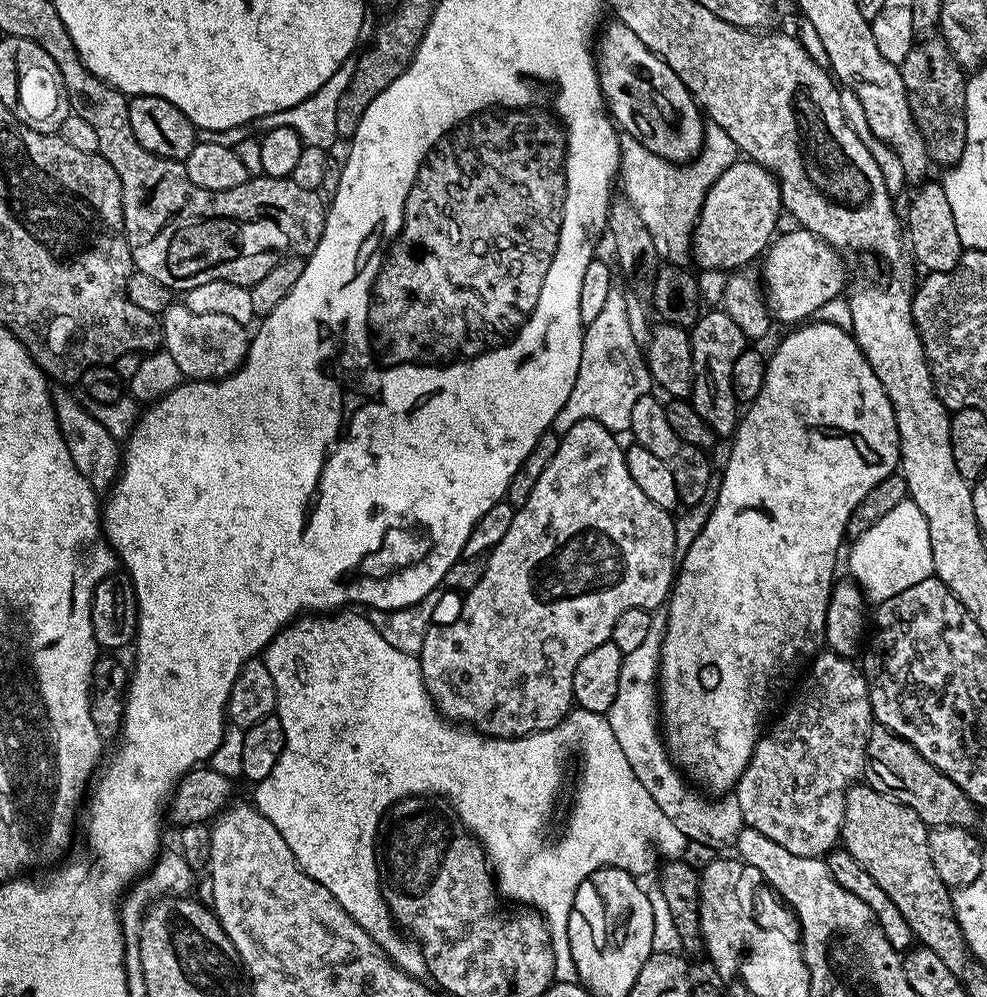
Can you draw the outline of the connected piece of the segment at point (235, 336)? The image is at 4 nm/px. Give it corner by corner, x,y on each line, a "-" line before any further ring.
173,302
161,315
165,349
183,377
191,380
221,380
240,369
248,357
250,332
245,325
226,318
226,314
195,314
182,302

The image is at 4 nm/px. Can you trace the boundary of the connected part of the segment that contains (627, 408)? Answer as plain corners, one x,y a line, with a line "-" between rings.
614,286
606,294
606,302
598,318
584,328
582,362
578,366
578,378
566,406
558,410
554,425
557,433
563,434
579,420
593,420
609,428
613,434
627,433
630,429
630,414
634,402
653,391
654,381
648,372
648,362
641,348
630,334
627,315
624,313
625,289

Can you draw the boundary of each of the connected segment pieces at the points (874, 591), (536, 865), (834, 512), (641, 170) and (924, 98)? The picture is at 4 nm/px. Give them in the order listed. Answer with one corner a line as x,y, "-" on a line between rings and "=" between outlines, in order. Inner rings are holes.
912,500
898,502
890,514
878,518
866,534
855,537
851,543
852,549
848,552
851,579
859,584
860,591
871,603
873,600
873,605
878,606
882,601
894,598
894,594
933,575
930,529
926,526
926,518
922,518
922,510
918,510
=
340,610
335,614
312,614
307,618
297,618
288,627
282,629
264,649
262,653
264,665
266,670
270,670
270,678
274,678
274,690
276,691
274,714
282,722
284,749
282,750
282,758
278,758
278,766
274,766
274,770
270,770
270,774
255,785
254,803
257,810
266,818
270,818
270,822
274,822
274,830
278,830
278,834
282,834
282,838
286,838
286,846
290,846
290,850
296,861
302,866
302,870
306,874
310,874
310,878
314,878
314,882
326,886
326,890
330,890
330,894
334,894
338,906
342,906
342,910
346,910
346,914
350,914
350,918
354,918
354,922
358,922
358,926
362,926
362,930
366,930
366,934
370,934
370,938
374,938
374,942
379,944
380,949
403,972
420,978
426,972
424,956
415,940
405,935
393,920
392,912
388,909
388,903
384,901
384,895
380,889
378,837
382,832
382,821
398,801
424,798
429,795
427,792
437,792
438,795
445,796
452,803
453,809
451,808
451,811
455,813
460,823
482,845
488,863
494,869
494,883
499,895
503,899
505,896
508,900
517,900
520,903
517,905
531,906
548,923
548,931
552,934
552,949
556,959
556,980
575,981
577,974
570,954
568,919
574,902
574,894
580,883
590,874
598,871
599,868
621,867
620,856
644,856
645,870
655,873
658,863
656,864
656,856
652,853
652,848
658,855
664,856
665,861
679,860
685,855
684,851
690,848
689,840
662,814
657,803
653,798
650,798
649,791
638,782
638,778
630,770
630,765
626,762
626,757
622,754
622,749
618,746
617,739
614,738
614,733
610,730
610,724
604,714
576,708
569,711
560,724
550,730
535,732
529,736
514,736
510,740
501,736
486,736
483,732
461,726
456,722
449,722
441,716
439,708
432,703
432,696
424,685
419,659
410,654
402,654
402,650
394,650
394,646
390,646
390,642
386,642
386,638
382,638
382,634
378,634
378,630
374,630
367,615
361,614
359,616
356,612
359,611
-
571,752
580,752
580,764
584,769
580,772
580,785
576,788
576,805
573,806
572,813
568,816
568,836
562,837
557,844
551,844
544,837
544,831
547,830
548,823
552,820
552,807
556,804
556,795
559,794
560,783
564,780
564,763
567,762
=
804,322
789,332
792,333
773,350
772,356
770,352
767,357
766,382
762,382
758,399
747,405
739,417
736,431
730,440
732,449
722,468
716,505
690,550
686,551
684,560
679,561
676,579
666,601
668,625
661,646
658,677
658,707
662,717
663,739
671,759
697,785
709,784
710,787
717,788
716,792
720,794
735,789
754,754
754,746
762,735
760,711
771,702
775,692
780,692
787,686
787,676
799,677
800,667
804,663
805,667
821,651
825,643
828,603
834,587
832,575
836,572
836,555
840,552
840,543
846,540
850,514
854,514
854,506
858,506
858,502
862,502
862,498
866,498
866,494
870,494
870,490
874,490
882,478
897,471
900,463
900,435
894,422
890,398
886,398
886,390
882,390
882,382
878,382
878,374
870,370
870,362
866,362
851,331
823,322
=
708,122
704,125
704,144
695,160
687,164
672,164
658,154
646,150
638,138
620,136
619,183
624,183
623,199
638,212
654,240
659,259
673,265
687,265
690,260
692,231
700,217
702,202
714,182
738,159
738,149
722,126
=
932,38
921,46
913,46
910,54
899,64
902,82
906,82
910,110
916,119
918,130
926,142
928,159
933,165
944,164
951,166
957,164
962,158
962,150
966,146
966,83
965,71
950,54
946,42
942,38

